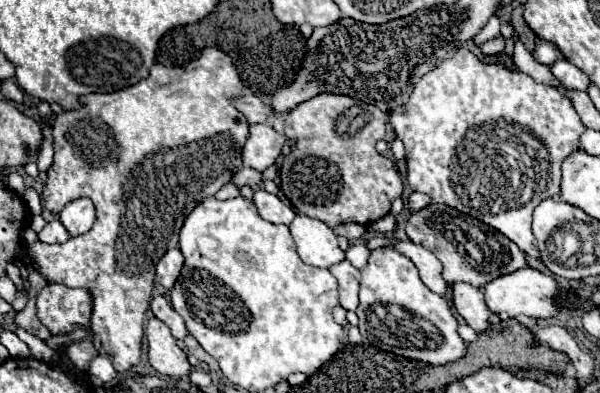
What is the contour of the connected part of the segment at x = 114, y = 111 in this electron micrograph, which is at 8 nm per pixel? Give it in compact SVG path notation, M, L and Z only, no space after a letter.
M217 46L205 48L203 54L183 66L183 68L165 68L161 64L155 64L151 68L151 76L137 82L135 86L129 86L125 90L119 92L111 92L111 94L87 94L81 98L83 108L79 110L69 110L63 112L59 116L53 116L51 120L51 128L53 128L53 164L47 170L47 186L45 186L45 208L49 208L51 212L61 212L61 208L71 202L77 200L79 196L89 196L95 202L97 208L97 220L93 224L93 228L81 236L75 236L71 240L67 240L65 244L46 244L37 241L29 246L29 260L33 264L33 268L47 280L47 282L61 282L65 286L71 288L89 288L93 292L93 314L91 314L91 330L93 330L93 344L97 348L97 352L111 360L117 372L125 372L129 368L133 368L135 364L139 364L141 360L141 346L143 346L143 320L145 320L145 312L149 310L151 304L151 292L153 292L153 278L155 278L155 266L161 260L161 256L177 246L179 242L179 230L183 226L183 220L187 218L187 214L207 196L213 196L223 184L231 182L233 174L237 170L241 170L243 160L241 160L241 150L243 150L243 142L249 138L249 124L243 118L243 114L239 114L239 110L235 108L235 98L241 96L241 92L245 90L243 80L239 78L237 66L233 62L233 58L225 52L221 52Z

